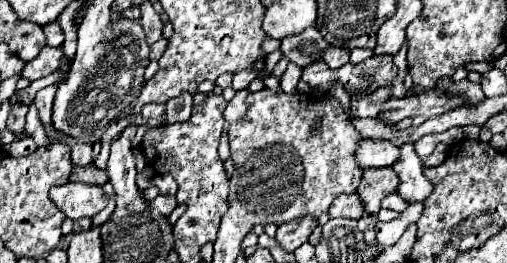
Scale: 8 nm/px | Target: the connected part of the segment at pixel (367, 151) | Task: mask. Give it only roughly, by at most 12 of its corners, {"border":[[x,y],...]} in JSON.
{"border":[[361,140],[355,158],[361,168],[383,168],[399,158],[385,140]]}

